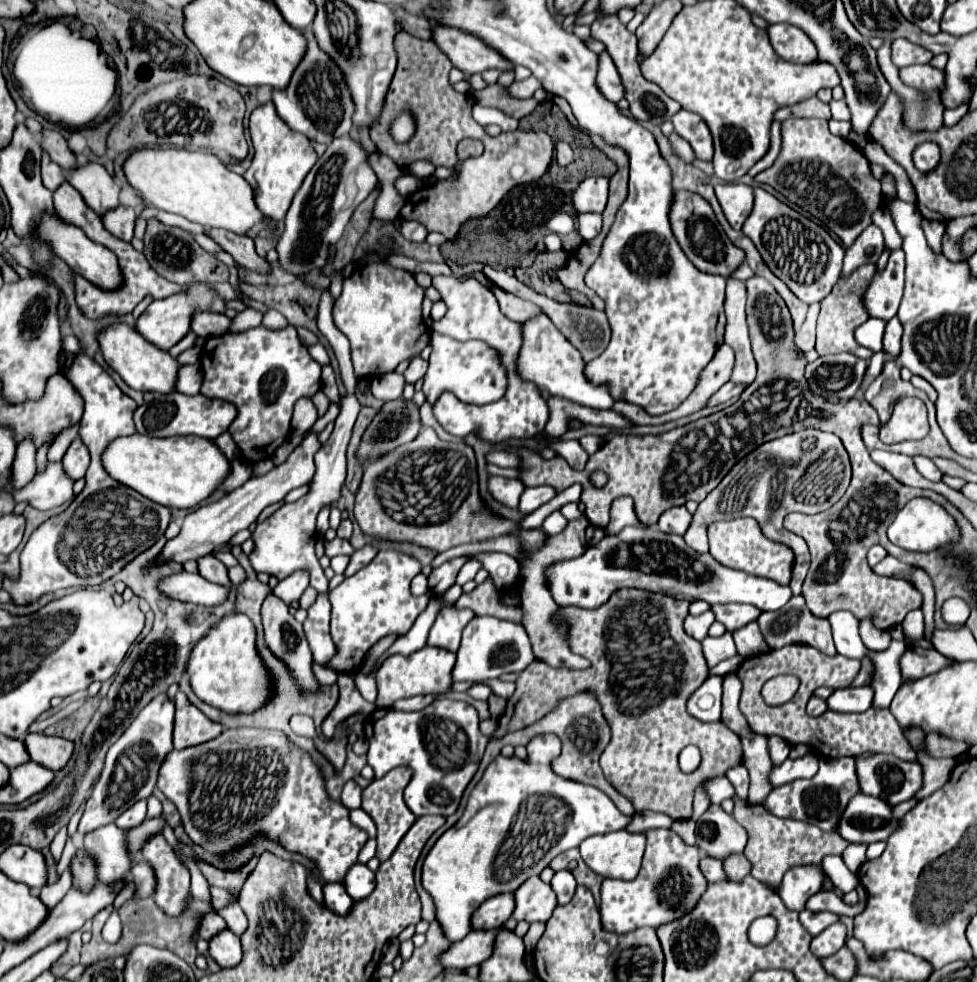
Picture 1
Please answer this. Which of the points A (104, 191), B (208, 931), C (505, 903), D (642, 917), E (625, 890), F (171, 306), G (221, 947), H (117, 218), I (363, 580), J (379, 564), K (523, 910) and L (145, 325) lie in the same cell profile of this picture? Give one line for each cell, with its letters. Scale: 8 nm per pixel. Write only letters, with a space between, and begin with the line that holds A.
A
B
C
D E
F L
G
H
I J
K

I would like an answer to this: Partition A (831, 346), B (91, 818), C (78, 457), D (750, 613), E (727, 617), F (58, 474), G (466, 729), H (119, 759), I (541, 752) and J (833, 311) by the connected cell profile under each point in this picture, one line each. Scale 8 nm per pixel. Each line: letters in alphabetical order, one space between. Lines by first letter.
A J
B H
C
D E
F
G
I

